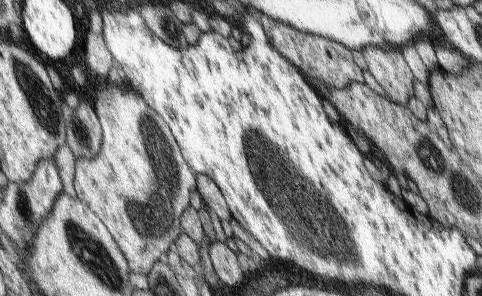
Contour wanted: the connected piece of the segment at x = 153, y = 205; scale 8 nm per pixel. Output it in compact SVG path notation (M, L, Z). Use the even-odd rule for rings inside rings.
M105 85L105 87L101 89L99 95L94 93L92 100L98 111L101 123L103 123L105 139L103 142L103 151L101 151L95 159L85 159L85 157L83 157L83 159L78 159L77 181L75 181L75 183L77 185L77 191L79 191L79 198L83 200L88 207L92 209L92 212L104 222L105 227L111 230L113 237L117 237L121 249L123 249L125 255L129 257L128 260L129 265L131 265L131 271L140 275L146 275L149 278L151 273L153 273L153 269L155 269L161 261L169 259L170 253L173 253L173 245L177 245L177 239L179 239L184 232L182 221L184 220L185 212L188 212L189 208L193 207L191 205L191 193L198 191L198 172L189 165L189 161L187 161L171 125L167 123L165 117L153 109L152 105L149 105L148 101L145 101L145 97L143 97L137 89L128 85L122 87L118 87L117 85Z

